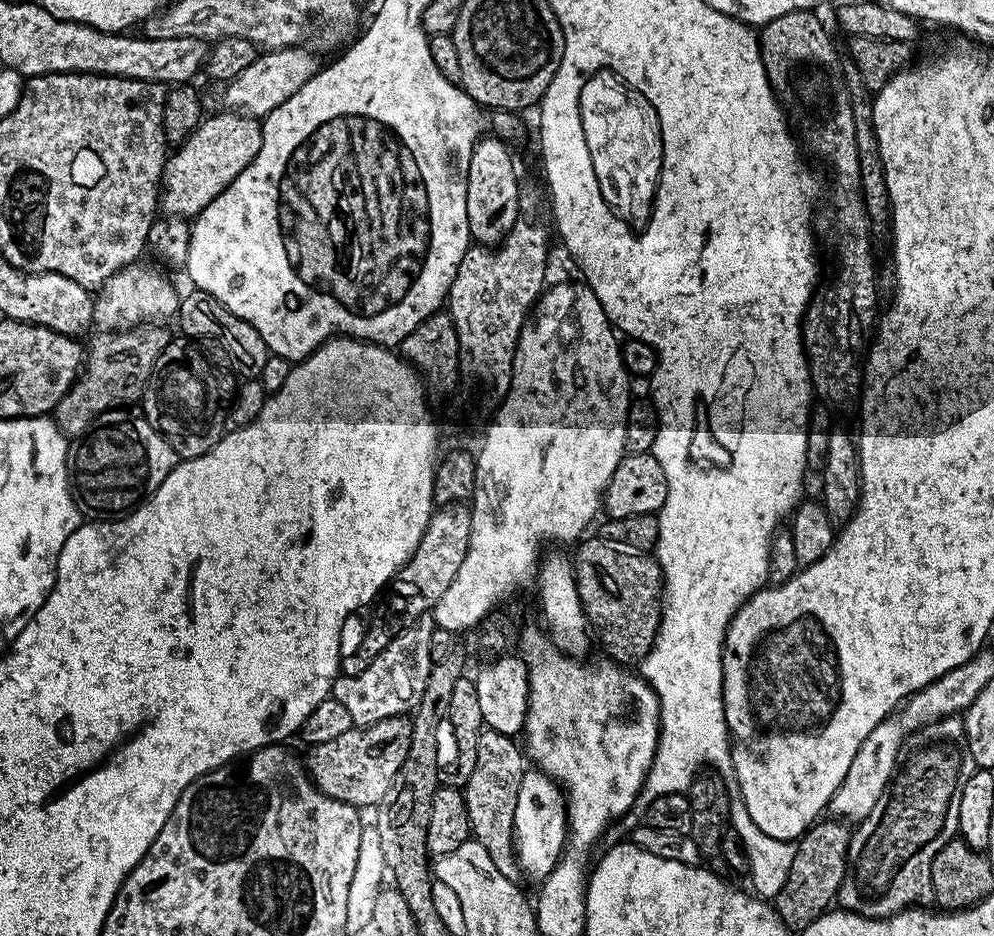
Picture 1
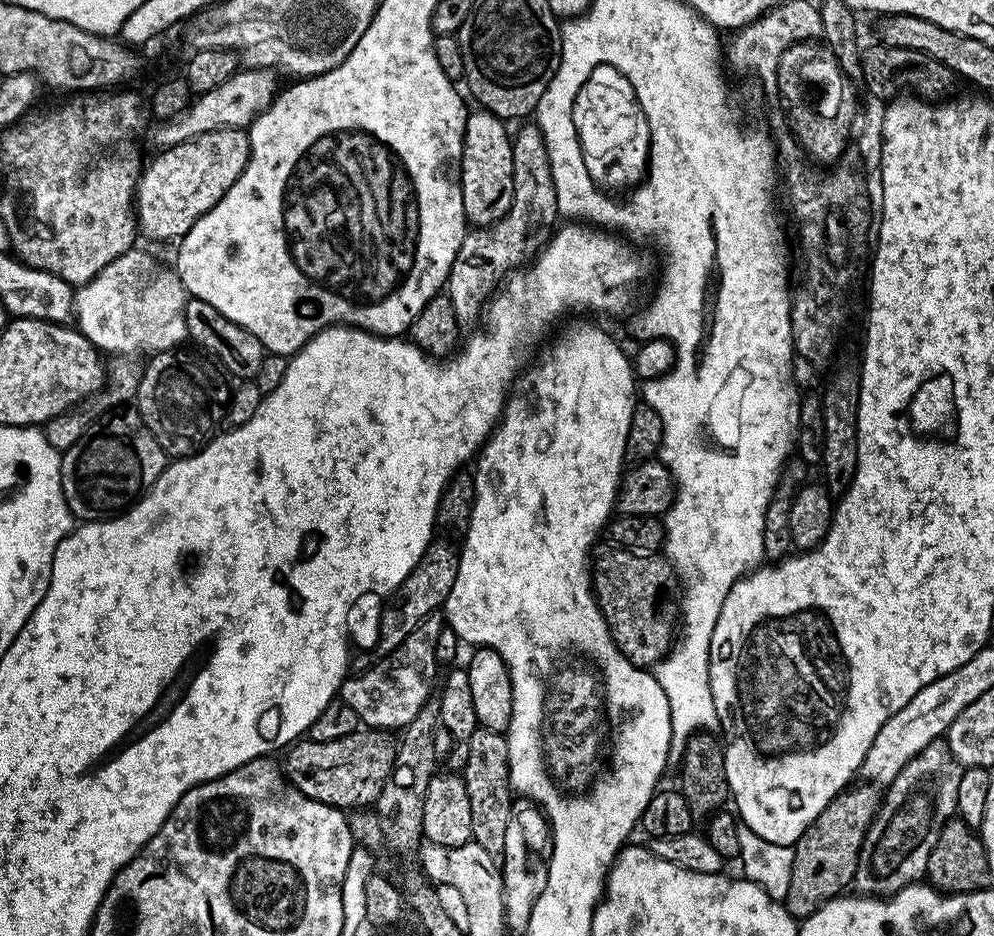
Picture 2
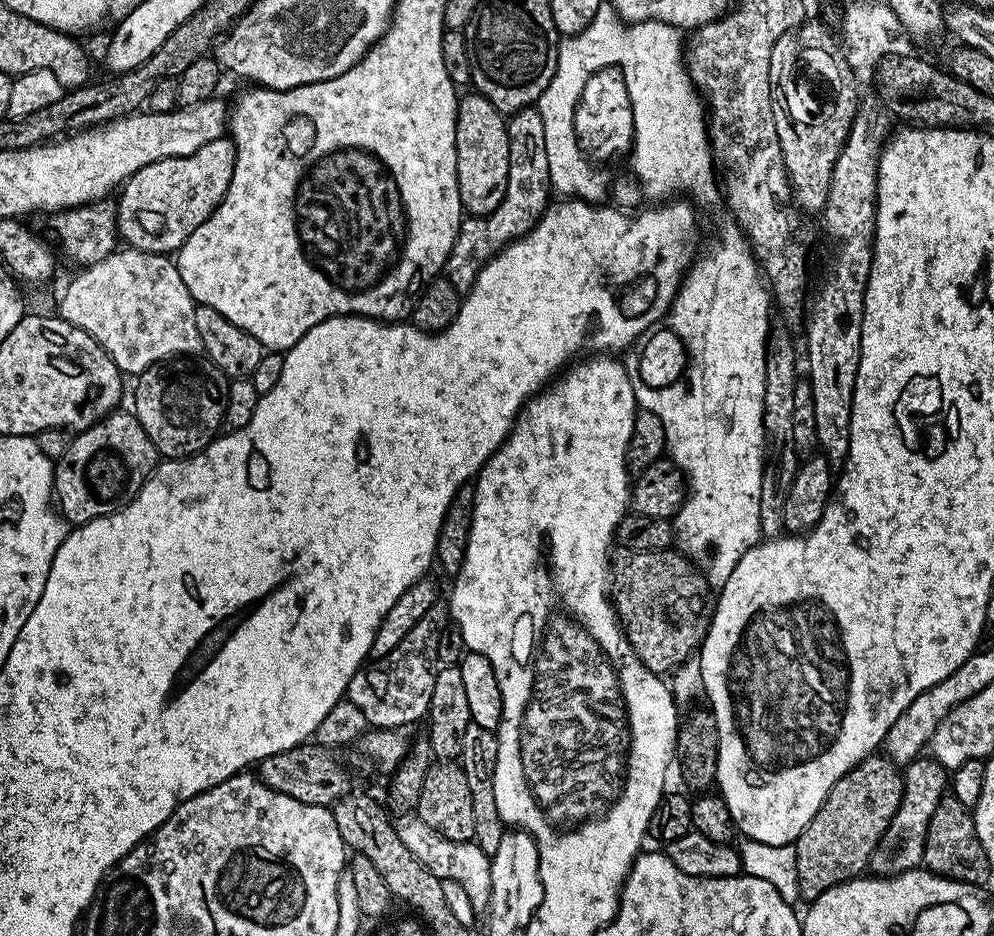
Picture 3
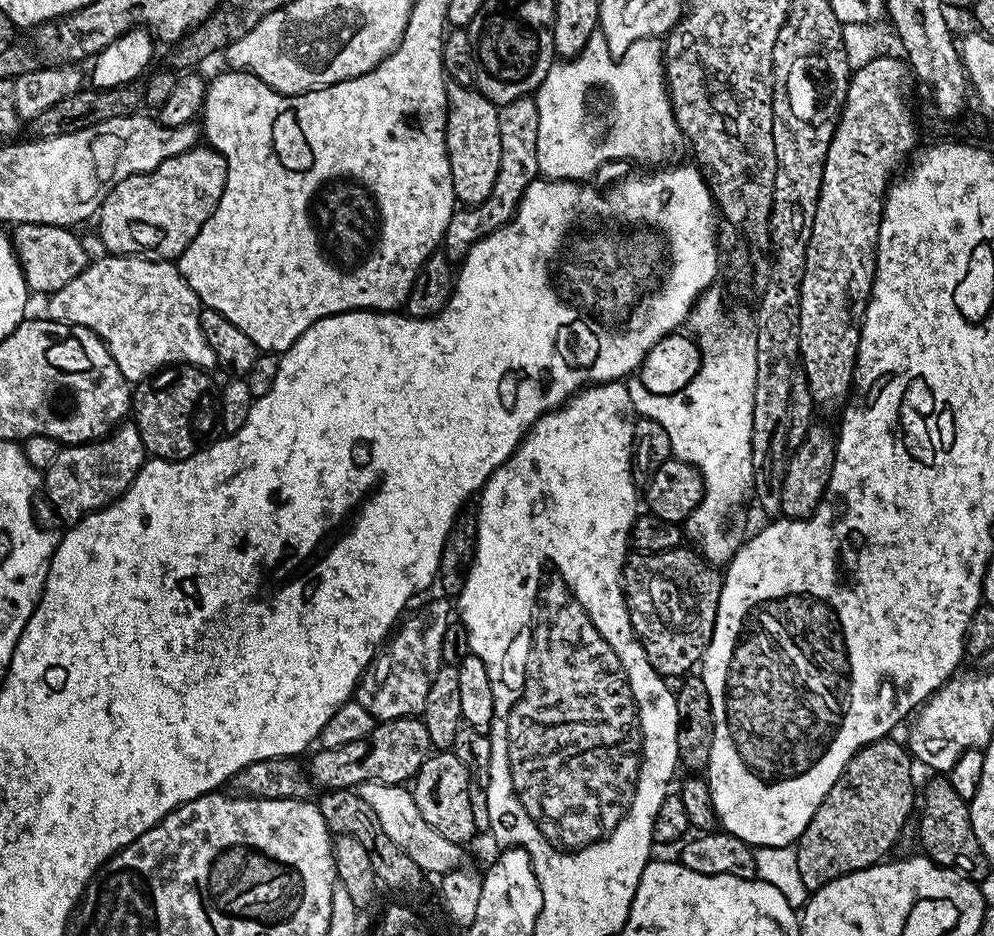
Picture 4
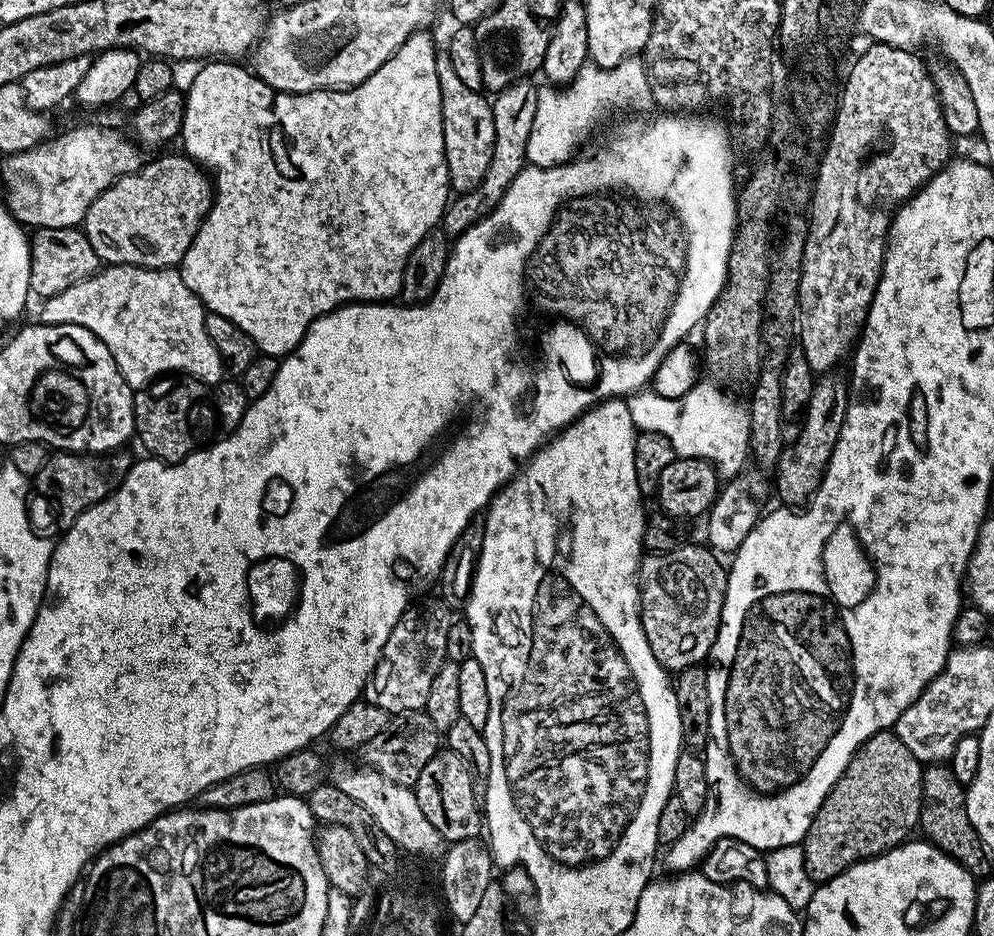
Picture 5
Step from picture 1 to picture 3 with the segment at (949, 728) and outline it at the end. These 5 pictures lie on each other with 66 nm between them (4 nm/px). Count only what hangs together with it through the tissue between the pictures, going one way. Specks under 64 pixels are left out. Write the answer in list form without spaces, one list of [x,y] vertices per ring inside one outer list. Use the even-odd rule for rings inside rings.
[[[931,758],[913,760],[903,769],[902,775],[904,778],[902,802],[894,818],[890,818],[886,826],[886,834],[882,834],[874,854],[868,859],[868,868],[879,877],[897,876],[923,865],[924,843],[930,818],[934,818],[934,810],[938,810],[941,800],[945,799],[946,789],[950,784],[949,773],[937,760]]]

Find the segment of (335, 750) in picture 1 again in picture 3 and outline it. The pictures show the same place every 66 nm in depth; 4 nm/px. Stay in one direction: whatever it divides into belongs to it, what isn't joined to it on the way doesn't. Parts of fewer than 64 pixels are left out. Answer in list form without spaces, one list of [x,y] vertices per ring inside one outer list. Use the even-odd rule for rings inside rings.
[[[315,742],[297,744],[295,748],[270,754],[265,760],[259,761],[258,775],[271,789],[278,790],[296,801],[331,807],[337,800],[349,795],[354,786],[347,772],[332,756],[335,756],[333,749],[323,748]]]

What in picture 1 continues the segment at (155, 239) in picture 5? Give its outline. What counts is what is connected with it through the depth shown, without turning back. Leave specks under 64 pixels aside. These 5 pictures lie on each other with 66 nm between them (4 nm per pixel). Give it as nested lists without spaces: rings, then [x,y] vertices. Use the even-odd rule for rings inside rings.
[[[220,110],[217,116],[205,115],[200,125],[188,135],[188,139],[169,155],[162,191],[158,201],[169,217],[194,218],[218,194],[222,194],[254,162],[262,146],[262,124],[255,116],[235,110]]]

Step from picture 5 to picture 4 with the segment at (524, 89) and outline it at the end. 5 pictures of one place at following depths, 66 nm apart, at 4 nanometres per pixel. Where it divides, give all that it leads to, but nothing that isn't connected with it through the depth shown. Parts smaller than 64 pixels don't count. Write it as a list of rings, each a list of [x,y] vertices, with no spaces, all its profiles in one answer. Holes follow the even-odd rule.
[[[523,96],[514,102],[503,105],[499,109],[500,133],[502,134],[502,162],[498,162],[498,174],[494,178],[494,186],[490,194],[481,204],[457,207],[450,218],[450,226],[446,226],[446,234],[442,245],[449,261],[459,262],[477,242],[486,238],[494,230],[498,230],[507,224],[516,215],[516,207],[520,205],[520,200],[524,197],[524,191],[540,176],[538,166],[538,106],[532,96]]]

